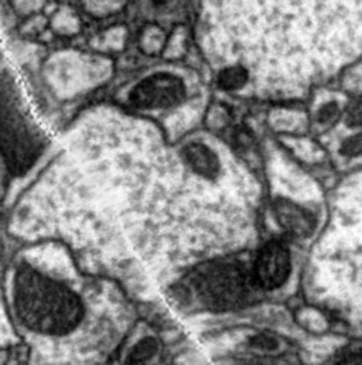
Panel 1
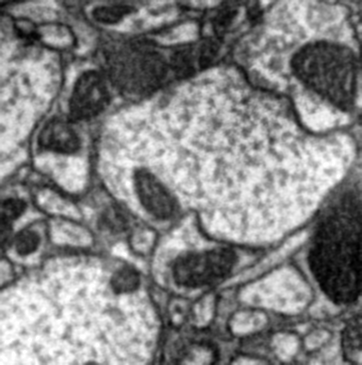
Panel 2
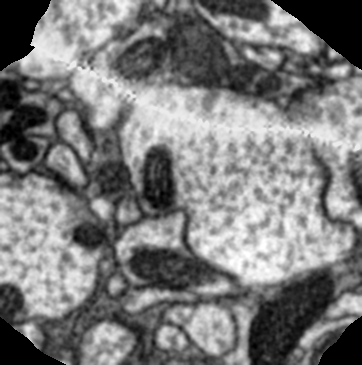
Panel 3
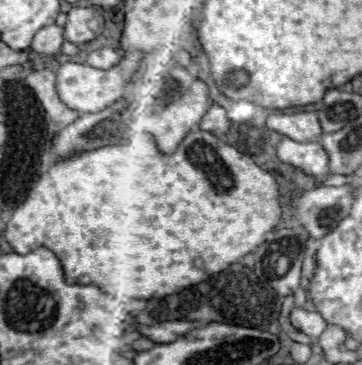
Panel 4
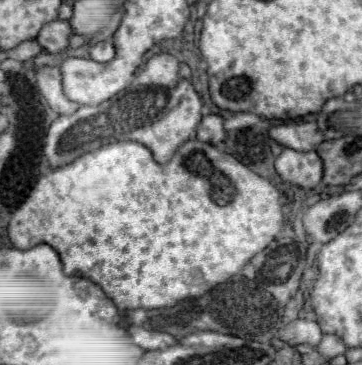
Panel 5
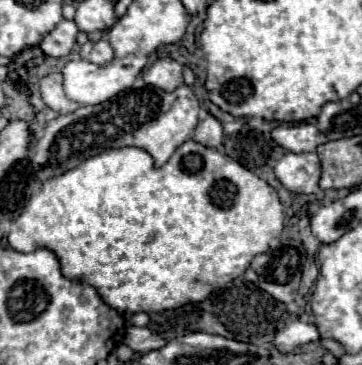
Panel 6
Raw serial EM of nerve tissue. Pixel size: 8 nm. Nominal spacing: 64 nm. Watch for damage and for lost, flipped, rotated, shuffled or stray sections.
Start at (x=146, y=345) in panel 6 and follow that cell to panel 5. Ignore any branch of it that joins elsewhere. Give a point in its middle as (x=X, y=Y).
(x=141, y=337)

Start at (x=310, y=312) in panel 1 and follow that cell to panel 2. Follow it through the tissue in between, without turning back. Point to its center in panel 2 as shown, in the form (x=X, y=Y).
(x=56, y=35)

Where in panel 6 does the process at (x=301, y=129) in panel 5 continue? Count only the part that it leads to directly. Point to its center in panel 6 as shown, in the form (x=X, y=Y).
(x=305, y=138)

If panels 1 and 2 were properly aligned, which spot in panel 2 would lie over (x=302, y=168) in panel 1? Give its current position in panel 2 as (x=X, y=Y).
(x=58, y=188)

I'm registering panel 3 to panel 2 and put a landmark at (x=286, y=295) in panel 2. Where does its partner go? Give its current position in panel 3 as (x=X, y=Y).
(x=214, y=337)

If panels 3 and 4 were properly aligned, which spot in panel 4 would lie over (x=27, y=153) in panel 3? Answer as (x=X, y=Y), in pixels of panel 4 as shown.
(x=333, y=110)

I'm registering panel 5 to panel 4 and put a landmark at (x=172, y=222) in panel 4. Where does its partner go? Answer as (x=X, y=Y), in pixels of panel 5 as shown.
(x=171, y=230)

